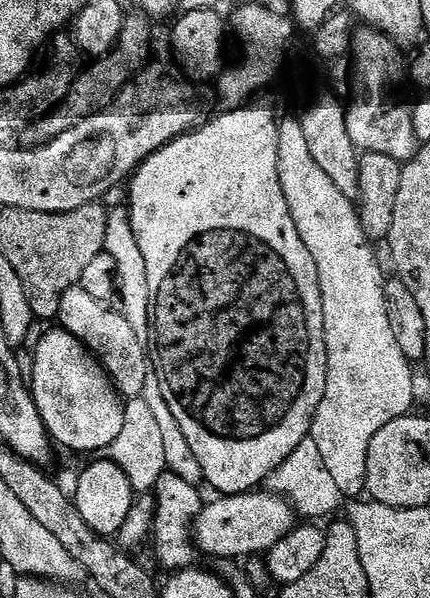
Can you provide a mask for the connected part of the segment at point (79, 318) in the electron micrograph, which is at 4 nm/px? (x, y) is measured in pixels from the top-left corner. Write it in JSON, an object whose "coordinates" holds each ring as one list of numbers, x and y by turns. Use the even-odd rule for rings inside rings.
{"coordinates":[[78,286,65,290,57,317,58,323,69,334,73,334,103,365,115,389,124,398,142,397,145,390,146,370,149,367,149,352,144,341,137,338,133,326,129,326,122,311,110,304,97,302],[115,311,115,312,114,312]]}

